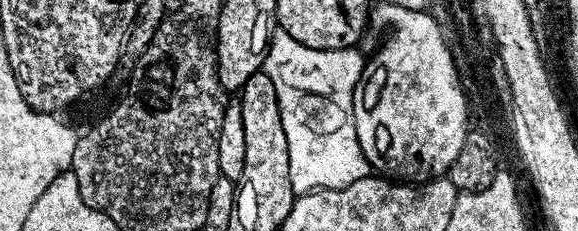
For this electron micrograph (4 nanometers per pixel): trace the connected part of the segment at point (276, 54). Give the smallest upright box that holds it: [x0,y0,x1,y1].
[264,31,371,195]

